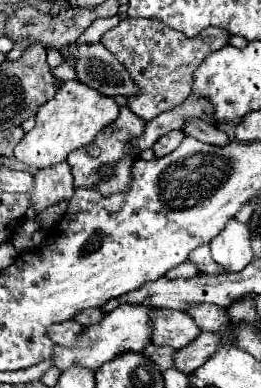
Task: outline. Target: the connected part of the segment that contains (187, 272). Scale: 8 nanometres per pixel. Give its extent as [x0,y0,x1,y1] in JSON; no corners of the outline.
[165,263,199,280]

